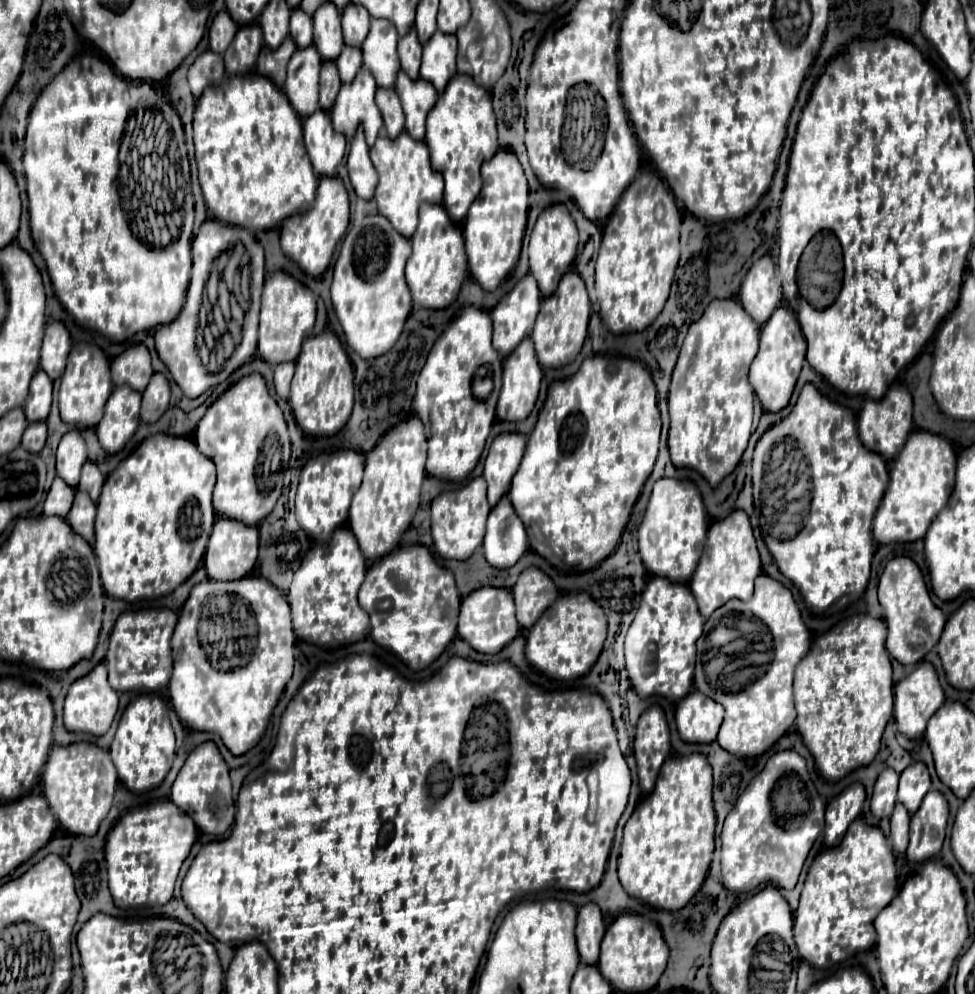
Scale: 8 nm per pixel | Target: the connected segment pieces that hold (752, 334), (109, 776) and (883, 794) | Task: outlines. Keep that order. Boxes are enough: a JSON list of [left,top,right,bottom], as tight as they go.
[[668,299,760,489],[44,743,118,835],[870,769,898,819]]

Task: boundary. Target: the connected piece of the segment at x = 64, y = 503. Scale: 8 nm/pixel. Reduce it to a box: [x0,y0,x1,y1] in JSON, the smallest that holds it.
[44,477,74,517]

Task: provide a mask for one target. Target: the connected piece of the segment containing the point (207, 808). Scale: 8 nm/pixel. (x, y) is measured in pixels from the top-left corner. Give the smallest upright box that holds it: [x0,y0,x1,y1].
[172,741,234,835]

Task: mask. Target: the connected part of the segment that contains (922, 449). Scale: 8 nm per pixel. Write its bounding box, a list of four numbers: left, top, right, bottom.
[872,431,956,545]

